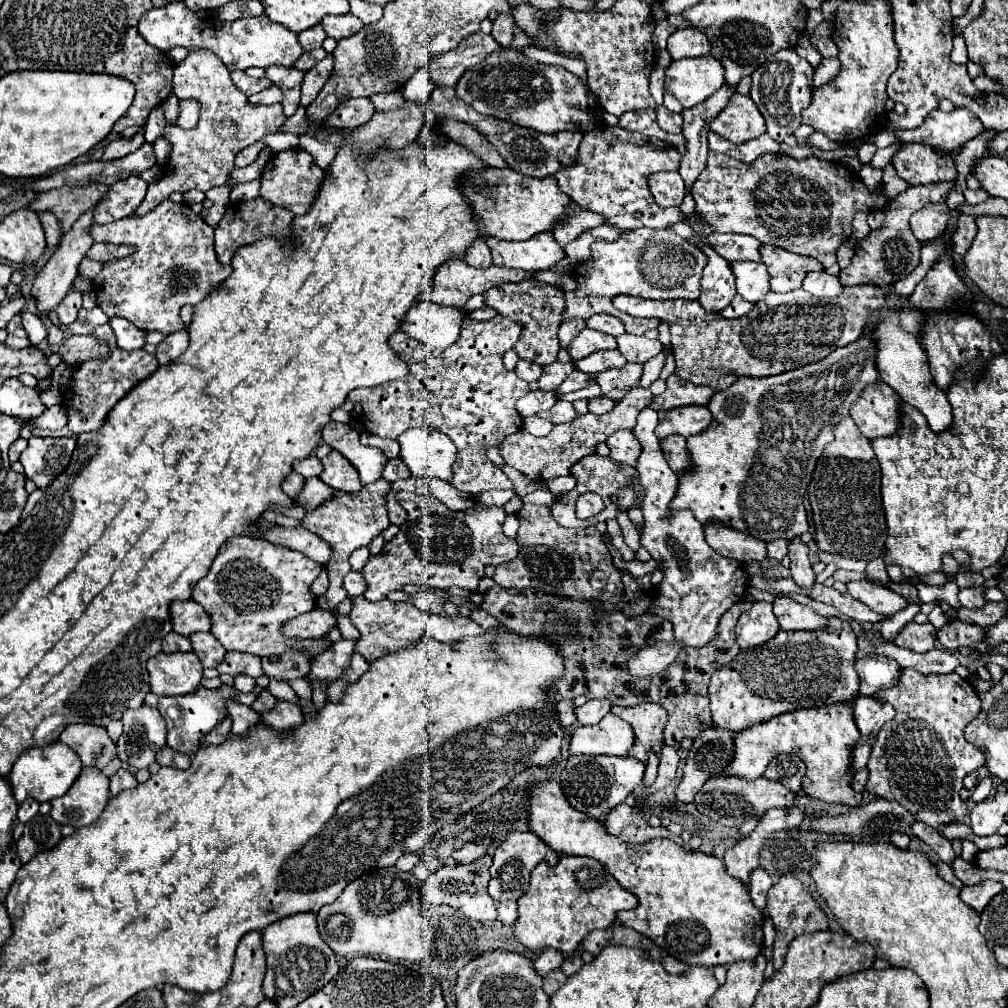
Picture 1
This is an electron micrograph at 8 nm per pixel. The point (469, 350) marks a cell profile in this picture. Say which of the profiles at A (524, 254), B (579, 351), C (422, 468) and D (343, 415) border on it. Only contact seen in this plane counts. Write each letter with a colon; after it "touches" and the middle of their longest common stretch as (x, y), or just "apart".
A: apart
B: apart
C: touches (441, 432)
D: touches (352, 408)

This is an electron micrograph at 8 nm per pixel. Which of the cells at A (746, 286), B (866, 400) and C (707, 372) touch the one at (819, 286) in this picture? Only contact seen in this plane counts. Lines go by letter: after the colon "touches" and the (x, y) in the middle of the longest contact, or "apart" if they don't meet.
A: apart
B: apart
C: touches (837, 296)

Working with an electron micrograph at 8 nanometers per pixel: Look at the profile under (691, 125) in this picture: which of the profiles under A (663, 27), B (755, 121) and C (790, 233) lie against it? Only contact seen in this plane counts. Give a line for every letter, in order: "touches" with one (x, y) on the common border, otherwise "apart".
A: apart
B: touches (721, 110)
C: touches (701, 171)

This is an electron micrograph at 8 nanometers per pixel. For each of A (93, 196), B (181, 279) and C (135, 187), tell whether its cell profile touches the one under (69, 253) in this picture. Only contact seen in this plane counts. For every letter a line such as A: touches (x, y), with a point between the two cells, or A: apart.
A: touches (77, 219)
B: touches (90, 233)
C: touches (93, 215)

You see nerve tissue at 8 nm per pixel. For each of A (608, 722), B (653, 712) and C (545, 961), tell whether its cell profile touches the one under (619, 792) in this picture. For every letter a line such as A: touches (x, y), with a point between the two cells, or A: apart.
A: touches (599, 754)
B: touches (636, 758)
C: apart

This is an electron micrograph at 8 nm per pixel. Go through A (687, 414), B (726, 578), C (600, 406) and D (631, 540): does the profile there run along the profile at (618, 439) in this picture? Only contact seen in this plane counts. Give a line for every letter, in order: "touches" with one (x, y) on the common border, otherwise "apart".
A: apart
B: touches (640, 446)
C: apart
D: apart

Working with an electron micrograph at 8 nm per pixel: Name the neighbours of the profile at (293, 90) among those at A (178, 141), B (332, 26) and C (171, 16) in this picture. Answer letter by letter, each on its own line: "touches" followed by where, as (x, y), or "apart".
A: touches (283, 110)
B: apart
C: touches (278, 65)

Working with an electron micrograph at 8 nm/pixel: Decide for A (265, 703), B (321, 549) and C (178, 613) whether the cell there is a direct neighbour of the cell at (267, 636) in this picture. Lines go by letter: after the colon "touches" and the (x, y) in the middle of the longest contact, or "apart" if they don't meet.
A: apart
B: touches (290, 548)
C: touches (205, 612)

